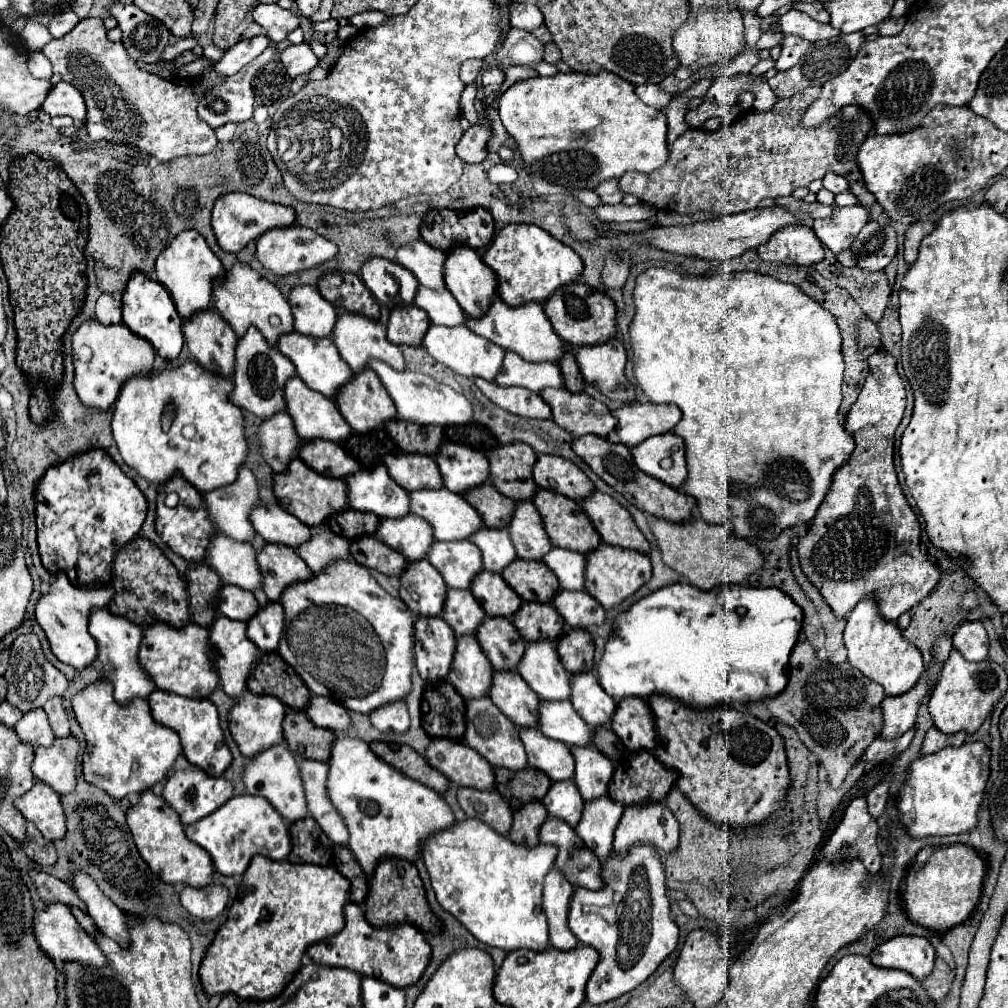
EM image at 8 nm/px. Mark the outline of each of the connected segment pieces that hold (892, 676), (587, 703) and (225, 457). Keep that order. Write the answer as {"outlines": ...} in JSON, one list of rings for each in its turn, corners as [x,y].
{"outlines":[[[[863,598],[853,608],[845,624],[843,640],[849,650],[849,664],[855,666],[867,678],[879,682],[889,696],[897,696],[905,690],[911,690],[925,672],[921,652],[911,642],[905,642],[903,632],[897,628],[895,622],[887,622],[879,616],[879,608],[871,598]]],[[[591,672],[571,674],[571,702],[591,728],[607,724],[615,712],[613,698],[609,698]]],[[[187,360],[177,368],[151,370],[149,374],[131,376],[121,386],[119,398],[113,406],[113,436],[123,460],[145,480],[155,484],[167,482],[175,472],[181,472],[183,478],[199,492],[209,492],[231,484],[237,478],[237,468],[245,462],[247,454],[243,414],[241,408],[229,400],[231,390],[231,378],[213,374],[201,364],[195,364],[195,360]]]]}

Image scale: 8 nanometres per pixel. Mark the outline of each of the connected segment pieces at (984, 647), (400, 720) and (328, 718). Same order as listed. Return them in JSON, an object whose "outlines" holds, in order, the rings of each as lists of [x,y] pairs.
{"outlines":[[[[963,622],[953,634],[953,648],[959,650],[969,662],[987,658],[989,640],[981,622]]],[[[397,700],[397,704],[387,704],[377,712],[371,712],[369,718],[371,718],[371,724],[381,732],[403,734],[409,730],[409,712],[403,700]]],[[[313,696],[309,698],[305,710],[303,710],[317,726],[323,728],[331,728],[331,730],[347,730],[351,726],[351,718],[349,712],[345,708],[341,708],[341,704],[337,704],[335,700],[329,700],[325,696]]]]}

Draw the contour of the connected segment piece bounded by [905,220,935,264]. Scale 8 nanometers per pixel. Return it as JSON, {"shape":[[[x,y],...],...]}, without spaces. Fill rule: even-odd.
{"shape":[[[931,220],[915,222],[913,226],[909,226],[909,230],[905,234],[905,262],[907,264],[913,264],[913,260],[917,260],[919,244],[921,244],[925,234],[933,232],[933,226],[935,226],[935,222],[931,222]]]}

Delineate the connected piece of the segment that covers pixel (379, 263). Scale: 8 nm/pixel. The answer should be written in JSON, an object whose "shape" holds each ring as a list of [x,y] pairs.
{"shape":[[[385,258],[367,260],[361,266],[361,278],[373,296],[389,308],[413,304],[419,286],[417,278],[409,274],[407,268],[401,268],[401,264]]]}

